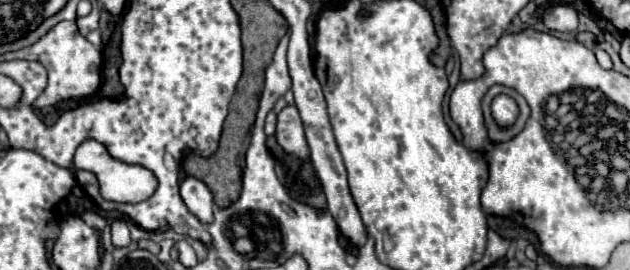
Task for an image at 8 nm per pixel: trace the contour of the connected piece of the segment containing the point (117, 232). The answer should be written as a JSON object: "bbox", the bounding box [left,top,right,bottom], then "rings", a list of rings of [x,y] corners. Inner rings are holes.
{"bbox":[111,221,131,247],"rings":[[[115,221],[111,225],[111,240],[115,247],[127,247],[131,243],[131,233],[125,221]]]}

